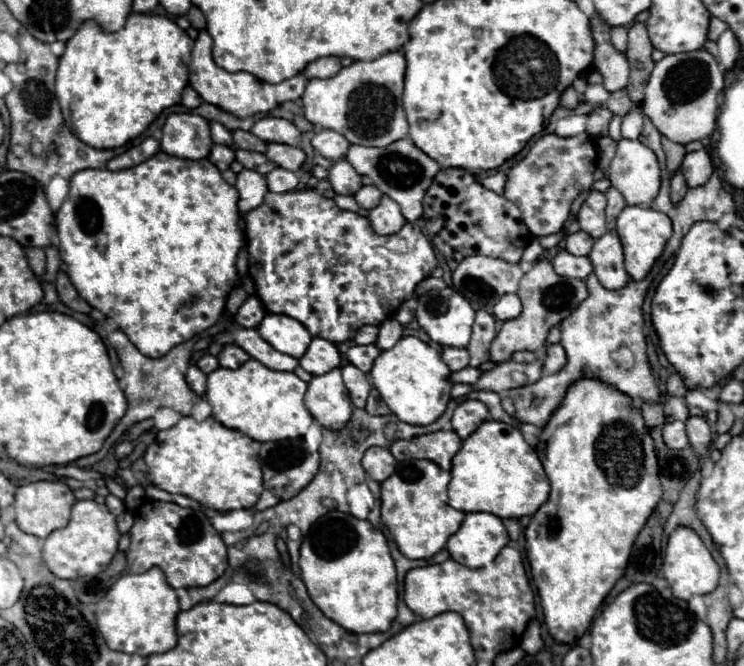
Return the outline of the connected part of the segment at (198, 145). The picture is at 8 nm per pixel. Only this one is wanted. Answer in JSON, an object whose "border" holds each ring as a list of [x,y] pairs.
{"border":[[[174,113],[164,125],[162,151],[182,159],[206,159],[214,147],[210,123],[196,113]]]}

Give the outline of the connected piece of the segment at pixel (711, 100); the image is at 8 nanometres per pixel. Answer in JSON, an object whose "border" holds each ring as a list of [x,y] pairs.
{"border":[[[706,51],[666,55],[656,63],[650,81],[646,85],[646,97],[642,101],[644,115],[650,117],[654,127],[674,143],[702,141],[716,129],[718,97],[724,91],[724,75],[718,69],[716,59]]]}

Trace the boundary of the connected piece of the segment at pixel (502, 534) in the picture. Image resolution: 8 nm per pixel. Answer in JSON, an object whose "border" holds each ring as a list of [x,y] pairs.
{"border":[[[466,513],[460,529],[448,539],[450,557],[470,569],[488,567],[508,545],[508,531],[490,513]]]}

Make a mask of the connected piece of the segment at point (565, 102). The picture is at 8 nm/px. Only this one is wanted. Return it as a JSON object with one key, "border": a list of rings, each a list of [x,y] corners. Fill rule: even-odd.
{"border":[[[568,87],[568,89],[562,93],[560,105],[562,105],[564,109],[576,109],[580,103],[582,103],[582,93],[578,93],[574,87]]]}

